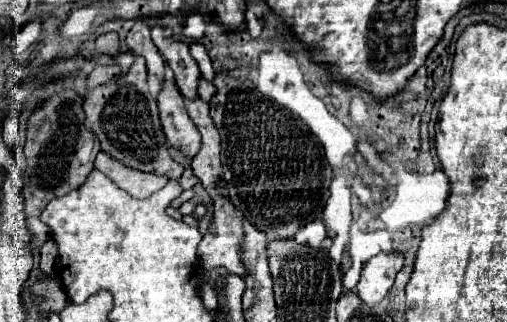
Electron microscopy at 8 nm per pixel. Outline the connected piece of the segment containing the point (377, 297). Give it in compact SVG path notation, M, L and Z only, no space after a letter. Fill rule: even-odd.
M399 252L373 256L361 270L357 294L367 306L377 306L393 286L395 274L403 268L403 256Z

